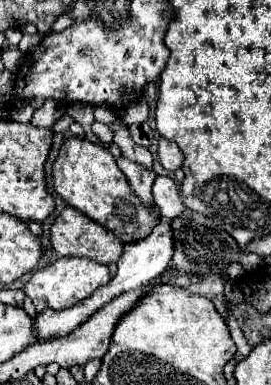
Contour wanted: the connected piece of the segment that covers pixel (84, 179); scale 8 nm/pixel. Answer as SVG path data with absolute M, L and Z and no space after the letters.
M71 137L63 143L59 157L53 165L53 179L57 195L73 209L87 215L91 221L113 231L123 243L133 243L145 239L155 223L159 223L161 213L153 207L145 207L129 187L125 175L119 171L113 155L103 145L91 143L87 139Z

